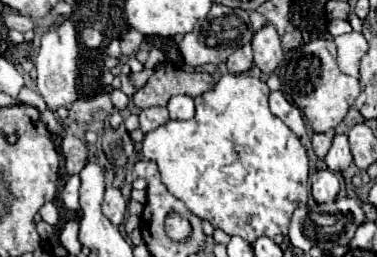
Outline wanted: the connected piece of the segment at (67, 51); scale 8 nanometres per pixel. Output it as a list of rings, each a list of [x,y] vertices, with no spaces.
[[[64,19],[60,25],[52,25],[44,33],[40,53],[38,53],[38,59],[36,59],[36,71],[38,71],[36,85],[38,85],[42,99],[46,101],[48,109],[50,111],[56,111],[60,107],[70,109],[72,103],[78,99],[78,91],[76,91],[78,43],[76,43],[76,29],[68,19]]]

